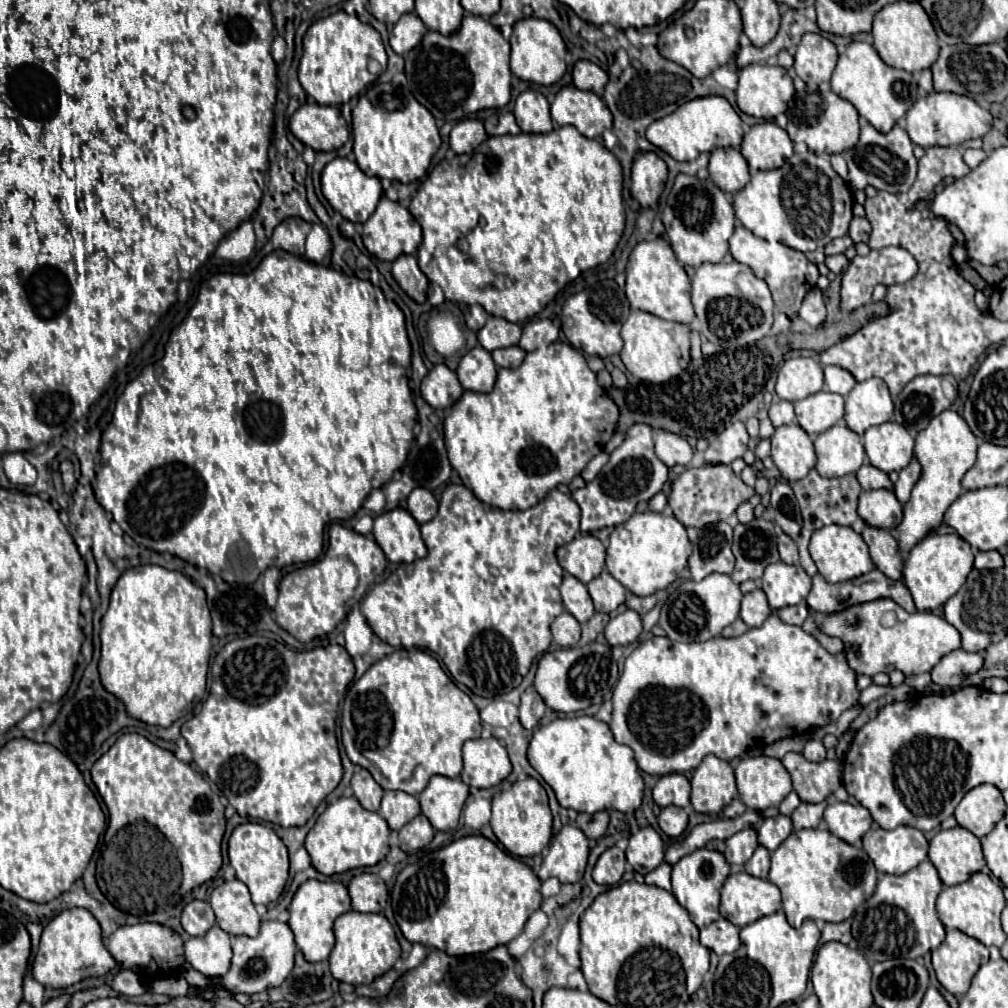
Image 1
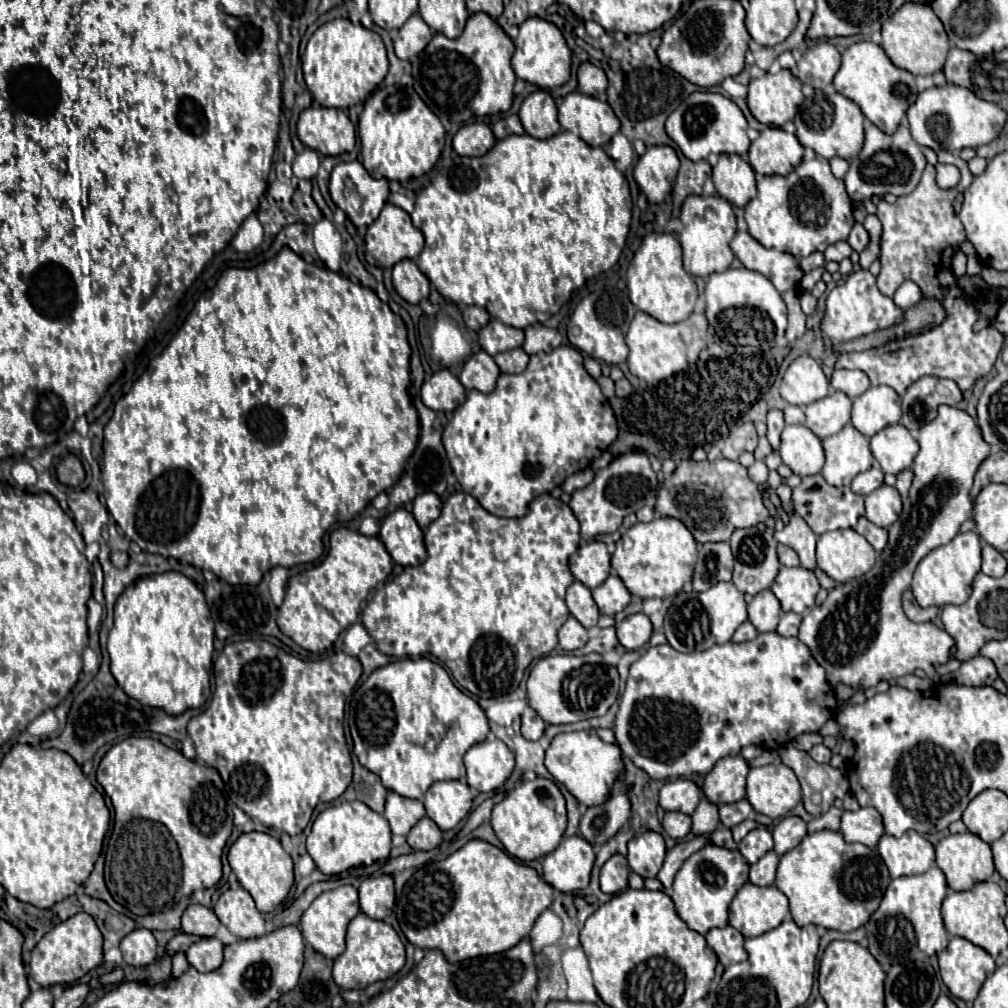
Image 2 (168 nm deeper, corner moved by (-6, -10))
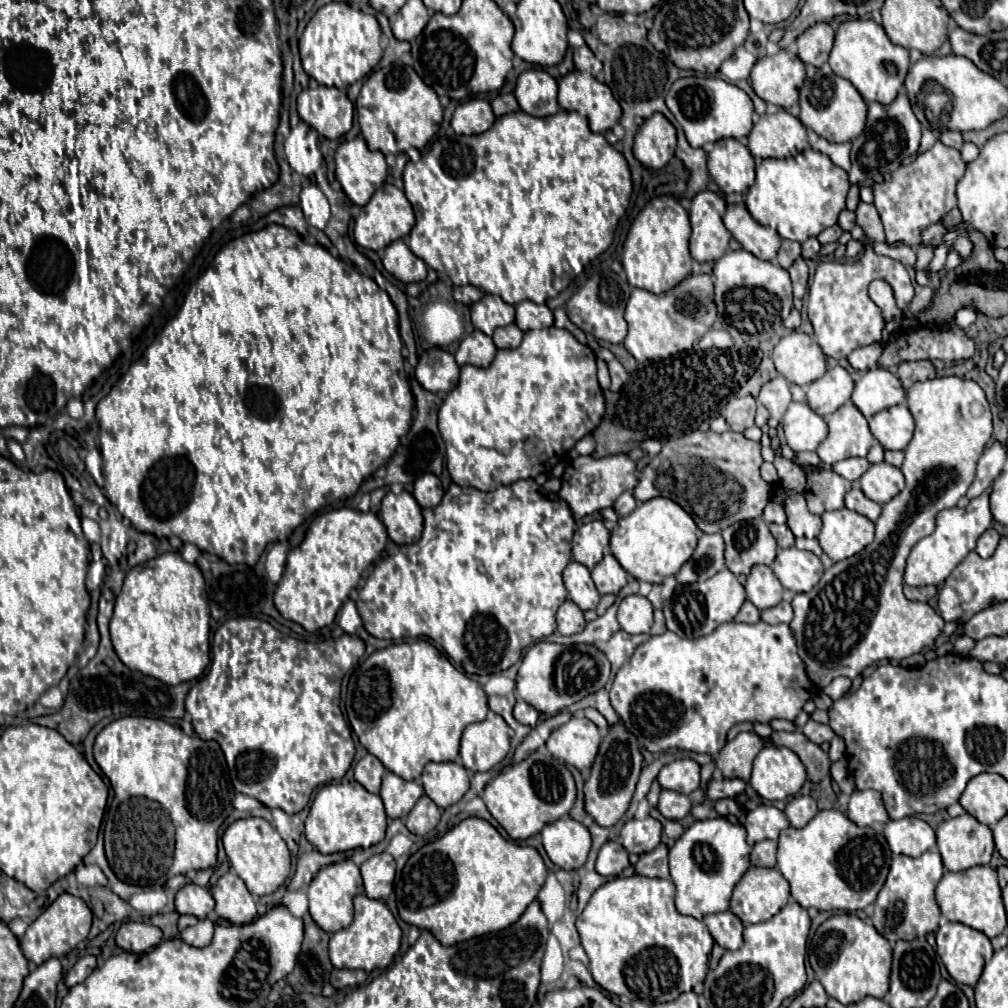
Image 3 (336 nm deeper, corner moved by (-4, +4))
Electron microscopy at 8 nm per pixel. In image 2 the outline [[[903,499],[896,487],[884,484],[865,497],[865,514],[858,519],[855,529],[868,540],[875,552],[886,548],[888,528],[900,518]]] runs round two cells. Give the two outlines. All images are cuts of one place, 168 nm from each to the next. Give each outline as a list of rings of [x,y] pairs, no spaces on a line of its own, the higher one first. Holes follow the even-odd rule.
[[[884,484],[865,497],[864,517],[876,526],[888,529],[900,518],[903,501],[896,487]]]
[[[864,516],[858,519],[858,524],[856,524],[855,529],[858,534],[861,534],[868,540],[875,552],[879,553],[884,551],[889,538],[887,529],[872,524],[872,522],[869,522]]]

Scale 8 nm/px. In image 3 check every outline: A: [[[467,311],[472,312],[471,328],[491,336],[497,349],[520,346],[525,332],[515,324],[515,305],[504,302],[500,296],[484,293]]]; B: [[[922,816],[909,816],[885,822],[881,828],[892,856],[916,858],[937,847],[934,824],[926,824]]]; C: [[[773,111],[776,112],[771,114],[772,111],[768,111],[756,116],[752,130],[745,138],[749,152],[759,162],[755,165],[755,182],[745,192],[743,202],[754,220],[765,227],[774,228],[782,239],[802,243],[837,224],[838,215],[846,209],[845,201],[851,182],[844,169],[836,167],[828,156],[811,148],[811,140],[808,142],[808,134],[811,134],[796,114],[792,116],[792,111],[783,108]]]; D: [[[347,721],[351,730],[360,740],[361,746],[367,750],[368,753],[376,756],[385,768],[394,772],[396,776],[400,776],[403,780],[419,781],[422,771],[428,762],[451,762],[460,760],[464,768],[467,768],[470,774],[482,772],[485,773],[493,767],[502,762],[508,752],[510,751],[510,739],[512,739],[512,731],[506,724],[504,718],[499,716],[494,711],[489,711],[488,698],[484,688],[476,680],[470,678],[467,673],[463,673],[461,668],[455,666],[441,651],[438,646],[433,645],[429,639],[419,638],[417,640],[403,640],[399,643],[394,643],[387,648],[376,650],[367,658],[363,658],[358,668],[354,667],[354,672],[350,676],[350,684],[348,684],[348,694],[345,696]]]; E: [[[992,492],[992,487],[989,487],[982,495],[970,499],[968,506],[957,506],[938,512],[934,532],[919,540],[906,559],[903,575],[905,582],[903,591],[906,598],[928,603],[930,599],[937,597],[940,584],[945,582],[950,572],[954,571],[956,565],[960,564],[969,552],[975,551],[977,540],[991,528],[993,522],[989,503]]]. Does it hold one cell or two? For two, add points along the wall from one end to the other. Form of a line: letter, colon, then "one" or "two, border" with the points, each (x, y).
A: two, border (514, 323), (497, 327), (491, 336)
B: one
C: two, border (810, 146), (787, 157), (767, 157), (759, 161)
D: two, border (488, 710), (484, 719), (470, 723), (461, 733), (458, 751), (459, 759)
E: two, border (905, 585), (922, 586), (933, 584), (938, 587)

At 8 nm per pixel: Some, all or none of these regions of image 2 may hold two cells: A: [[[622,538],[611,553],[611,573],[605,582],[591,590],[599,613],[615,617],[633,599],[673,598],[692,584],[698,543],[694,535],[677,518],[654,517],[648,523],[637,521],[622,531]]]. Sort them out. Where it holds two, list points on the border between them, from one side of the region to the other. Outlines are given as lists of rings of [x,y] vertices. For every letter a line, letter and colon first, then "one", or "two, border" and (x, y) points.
A: two, border (612, 569), (623, 584), (632, 599)

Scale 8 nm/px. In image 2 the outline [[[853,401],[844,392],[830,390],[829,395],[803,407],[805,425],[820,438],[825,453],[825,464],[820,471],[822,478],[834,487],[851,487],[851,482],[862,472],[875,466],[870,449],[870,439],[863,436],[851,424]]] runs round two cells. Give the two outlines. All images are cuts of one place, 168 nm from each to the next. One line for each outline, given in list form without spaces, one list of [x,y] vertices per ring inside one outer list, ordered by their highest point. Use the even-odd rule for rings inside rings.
[[[830,390],[829,395],[803,407],[805,425],[824,440],[851,423],[852,404],[844,392]]]
[[[851,423],[837,434],[821,440],[825,464],[820,471],[822,478],[834,487],[851,487],[851,482],[862,472],[875,466],[870,449],[870,439],[863,436]]]

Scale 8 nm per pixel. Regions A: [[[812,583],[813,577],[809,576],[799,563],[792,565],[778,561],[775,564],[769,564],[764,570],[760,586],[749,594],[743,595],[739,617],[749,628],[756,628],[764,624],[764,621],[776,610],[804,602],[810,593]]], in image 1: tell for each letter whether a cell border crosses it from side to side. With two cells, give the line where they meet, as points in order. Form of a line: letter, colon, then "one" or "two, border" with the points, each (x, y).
A: two, border (760, 586), (767, 598), (769, 607), (774, 611)

